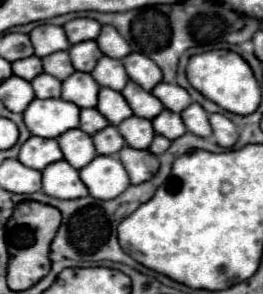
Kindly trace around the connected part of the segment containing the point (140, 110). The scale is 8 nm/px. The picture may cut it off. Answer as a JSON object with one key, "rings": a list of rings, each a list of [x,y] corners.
{"rings":[[[128,82],[128,84],[124,86],[122,96],[126,98],[126,102],[130,104],[130,108],[134,110],[136,116],[142,116],[142,118],[152,120],[152,118],[156,118],[156,116],[164,110],[164,106],[162,106],[162,102],[160,102],[158,98],[154,98],[150,92],[142,90],[142,88],[140,88],[138,84],[134,84],[134,82]]]}

